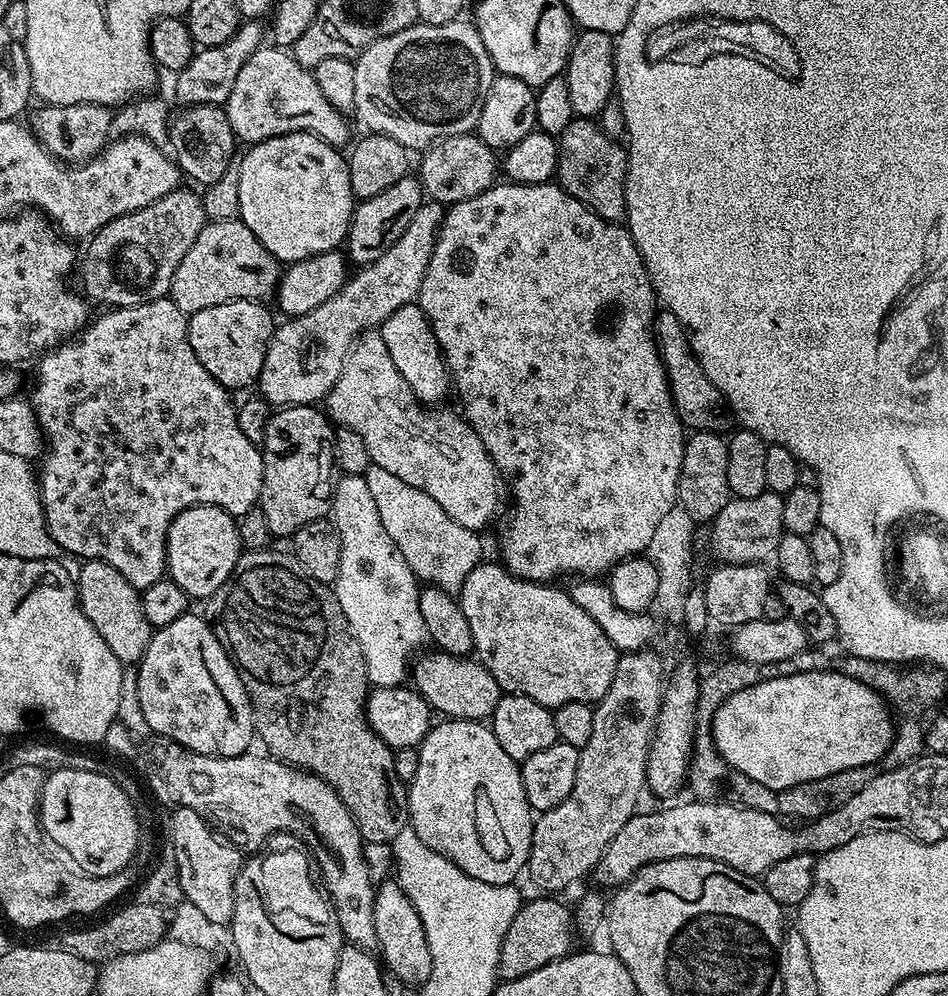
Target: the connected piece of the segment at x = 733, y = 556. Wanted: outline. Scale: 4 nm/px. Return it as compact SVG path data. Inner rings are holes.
M765 490L758 498L732 498L728 505L716 515L711 525L711 555L726 564L755 564L773 559L778 542L784 537L782 508L784 497L777 492Z

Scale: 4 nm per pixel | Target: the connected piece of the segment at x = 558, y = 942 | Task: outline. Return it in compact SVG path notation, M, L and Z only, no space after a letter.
M540 898L521 903L506 938L502 938L499 975L504 980L517 980L526 974L534 974L542 966L560 960L573 951L573 909L564 905L560 898Z

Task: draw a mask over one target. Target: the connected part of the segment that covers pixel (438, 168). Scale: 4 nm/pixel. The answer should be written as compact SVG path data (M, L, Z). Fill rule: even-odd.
M479 135L451 136L440 140L425 151L418 179L425 195L433 202L451 206L468 198L477 197L491 188L500 174L500 162L495 149L480 140Z

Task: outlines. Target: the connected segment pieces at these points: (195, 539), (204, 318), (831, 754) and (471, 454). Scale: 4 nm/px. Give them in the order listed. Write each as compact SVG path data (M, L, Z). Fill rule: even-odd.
M199 504L182 510L168 531L167 575L190 598L207 598L224 585L242 555L240 530L230 513L209 504Z
M230 300L227 304L203 308L188 316L188 337L194 354L198 354L198 362L206 366L206 370L216 381L229 390L244 388L247 384L255 385L260 377L262 362L268 353L268 343L274 331L272 316L264 309L265 305L250 300Z
M829 670L824 672L810 672L794 674L790 677L776 677L769 680L760 680L756 685L748 686L739 690L736 694L726 700L725 704L717 710L713 720L713 740L716 742L720 756L735 771L746 774L763 786L768 786L774 792L781 792L790 786L798 786L802 782L810 782L818 778L826 778L830 774L838 774L840 771L852 770L854 767L876 766L883 761L887 750L891 745L894 731L894 716L890 711L890 705L879 692L872 689L870 685L861 680L856 680L844 670Z
M369 330L356 341L352 352L348 356L348 363L345 364L338 378L336 384L333 386L332 391L326 397L327 415L330 417L333 425L340 428L349 428L354 430L354 434L358 434L358 438L362 438L362 442L366 442L366 450L368 451L368 459L373 464L377 464L384 470L389 471L390 474L396 475L398 478L407 484L407 486L417 487L418 490L425 491L426 494L434 498L442 506L442 510L446 512L461 526L466 526L470 530L479 533L482 528L486 527L488 523L496 516L496 511L500 508L500 484L502 488L502 477L498 469L494 466L494 462L490 458L490 454L486 450L486 446L482 442L482 438L478 438L478 434L468 425L467 420L459 411L451 412L450 409L444 408L445 406L428 406L421 404L420 400L410 390L410 386L406 382L406 378L402 378L402 374L398 374L398 366L394 366L394 362L390 359L390 353L386 350L386 342L382 342L379 331Z

